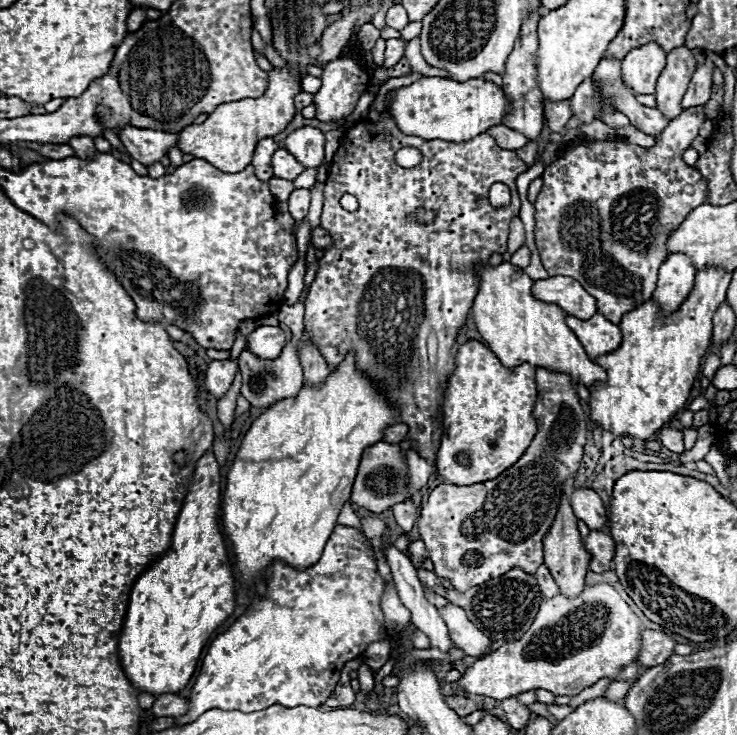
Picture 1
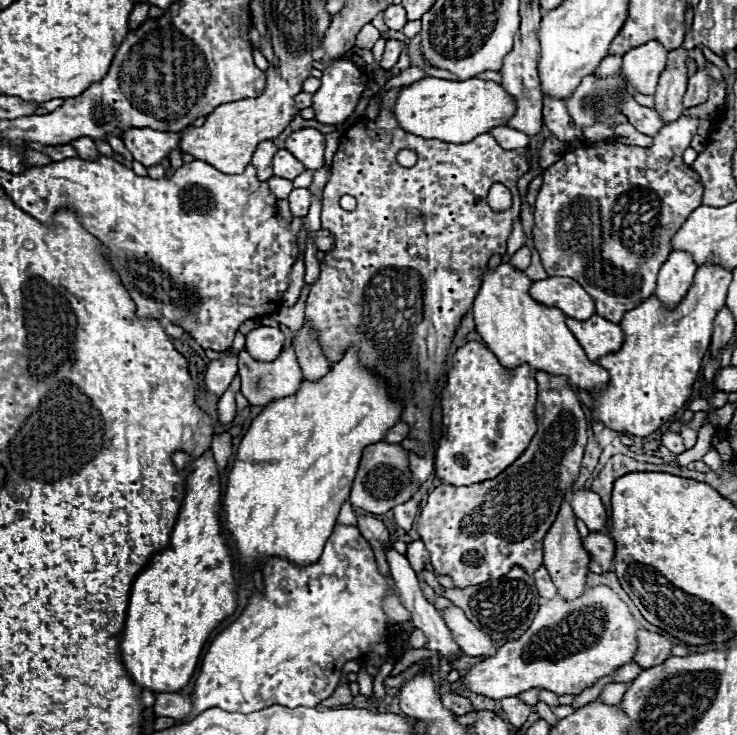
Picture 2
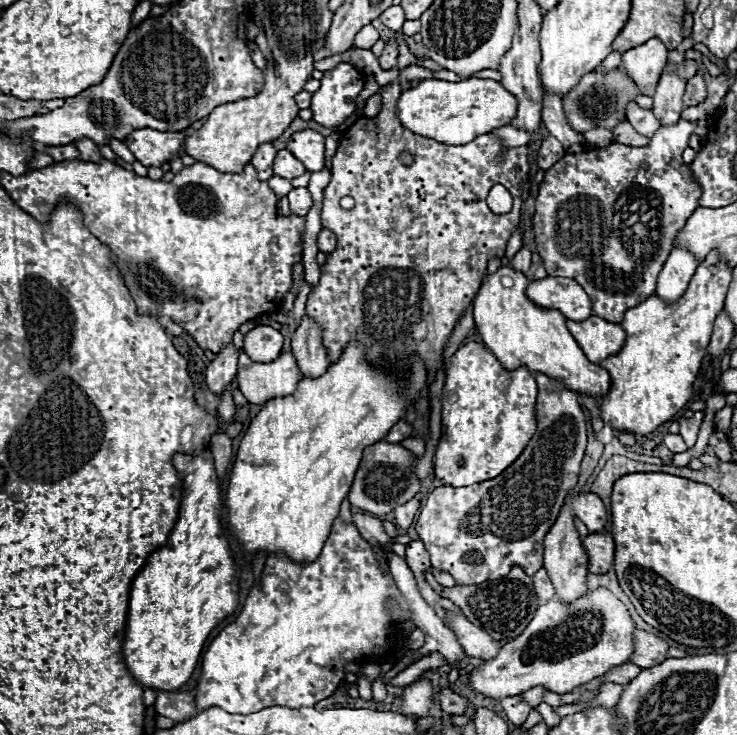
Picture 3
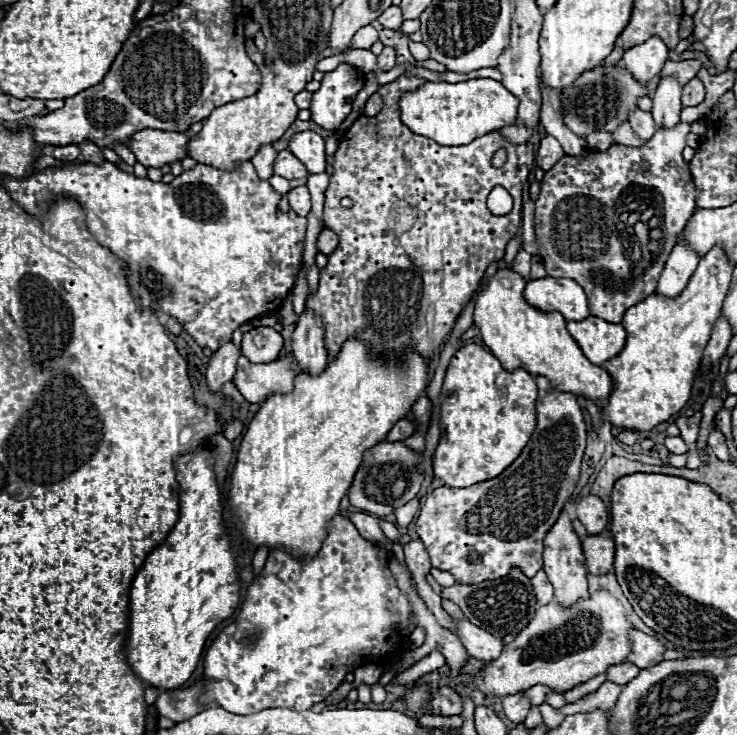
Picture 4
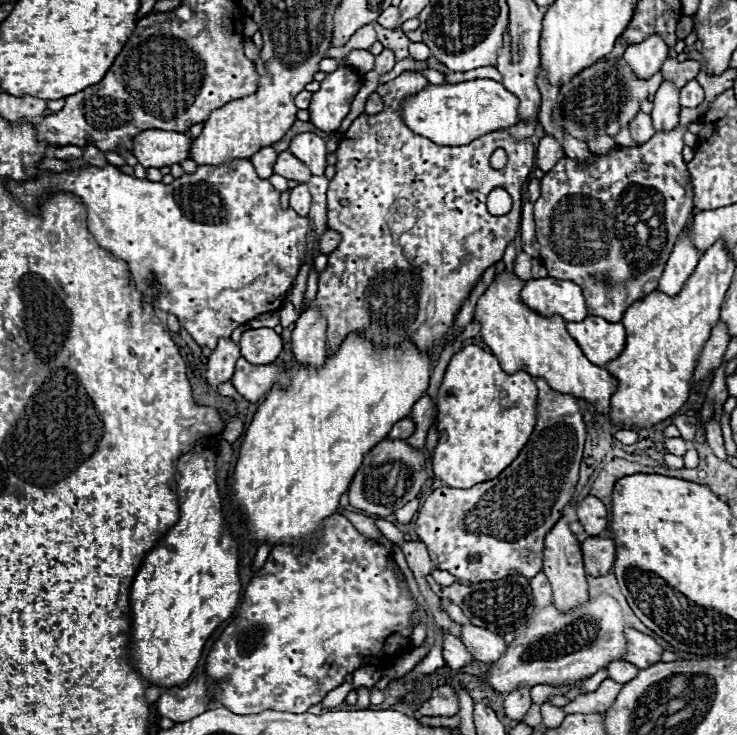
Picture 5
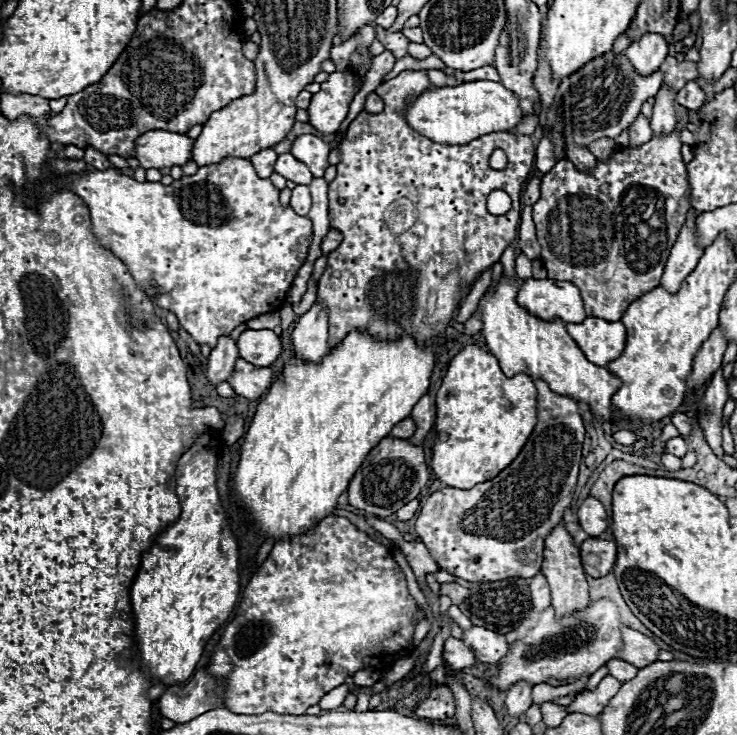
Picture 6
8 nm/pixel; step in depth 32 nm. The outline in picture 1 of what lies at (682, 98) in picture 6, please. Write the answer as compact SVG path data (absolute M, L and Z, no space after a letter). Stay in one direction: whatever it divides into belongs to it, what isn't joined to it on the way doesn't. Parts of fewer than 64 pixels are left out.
M704 60L702 66L696 68L694 76L690 78L688 90L684 94L682 106L684 108L692 108L692 106L700 106L706 104L710 100L710 88L712 88L712 70L714 70L714 62L712 60Z

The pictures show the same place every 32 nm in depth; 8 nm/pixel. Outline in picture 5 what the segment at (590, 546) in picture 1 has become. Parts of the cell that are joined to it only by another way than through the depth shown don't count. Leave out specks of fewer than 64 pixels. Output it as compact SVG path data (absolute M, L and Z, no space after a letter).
M590 536L580 546L584 556L584 568L590 576L606 576L612 570L612 564L616 558L614 540Z

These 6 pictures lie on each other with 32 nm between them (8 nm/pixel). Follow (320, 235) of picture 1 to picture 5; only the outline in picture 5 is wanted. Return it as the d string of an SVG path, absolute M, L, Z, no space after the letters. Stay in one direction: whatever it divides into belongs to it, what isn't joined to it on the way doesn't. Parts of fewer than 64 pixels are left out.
M328 230L328 232L320 238L320 252L322 252L322 254L328 254L328 252L336 250L338 244L340 244L340 240L342 240L342 236L340 236L338 232Z

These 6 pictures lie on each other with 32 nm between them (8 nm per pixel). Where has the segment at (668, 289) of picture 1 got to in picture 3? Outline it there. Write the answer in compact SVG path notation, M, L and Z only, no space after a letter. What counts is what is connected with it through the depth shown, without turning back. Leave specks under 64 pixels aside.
M674 248L662 272L658 274L656 296L670 300L670 302L678 300L688 288L688 282L694 276L696 266L698 266L698 260L694 258L692 252L688 252L686 248Z

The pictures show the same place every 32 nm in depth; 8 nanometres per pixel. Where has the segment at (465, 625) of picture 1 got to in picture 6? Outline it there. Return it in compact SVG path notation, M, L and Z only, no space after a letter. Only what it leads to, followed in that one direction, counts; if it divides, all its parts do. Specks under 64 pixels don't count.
M478 626L464 632L464 644L468 644L468 648L472 648L474 656L484 664L500 662L508 654L508 648L510 648L504 634L484 630Z

